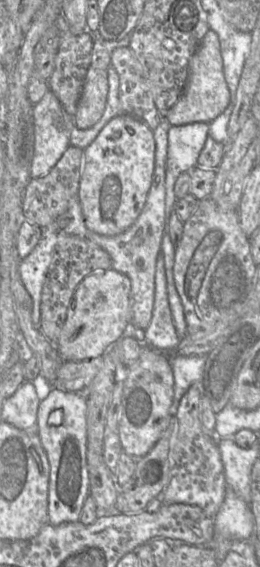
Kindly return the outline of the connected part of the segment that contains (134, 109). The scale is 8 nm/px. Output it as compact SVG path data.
M120 47L111 54L113 66L120 79L121 113L143 121L153 132L163 118L145 82L143 67L130 47Z

